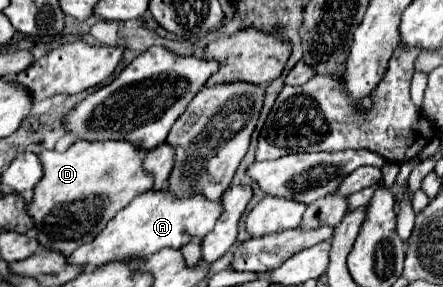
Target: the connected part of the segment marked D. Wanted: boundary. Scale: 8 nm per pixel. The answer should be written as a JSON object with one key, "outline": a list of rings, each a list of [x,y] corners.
{"outline":[[[79,140],[63,154],[55,150],[41,152],[45,176],[35,186],[35,194],[27,206],[33,216],[39,242],[55,252],[69,256],[79,244],[91,242],[115,212],[123,210],[137,194],[151,188],[153,180],[143,172],[143,152],[131,142]]]}

